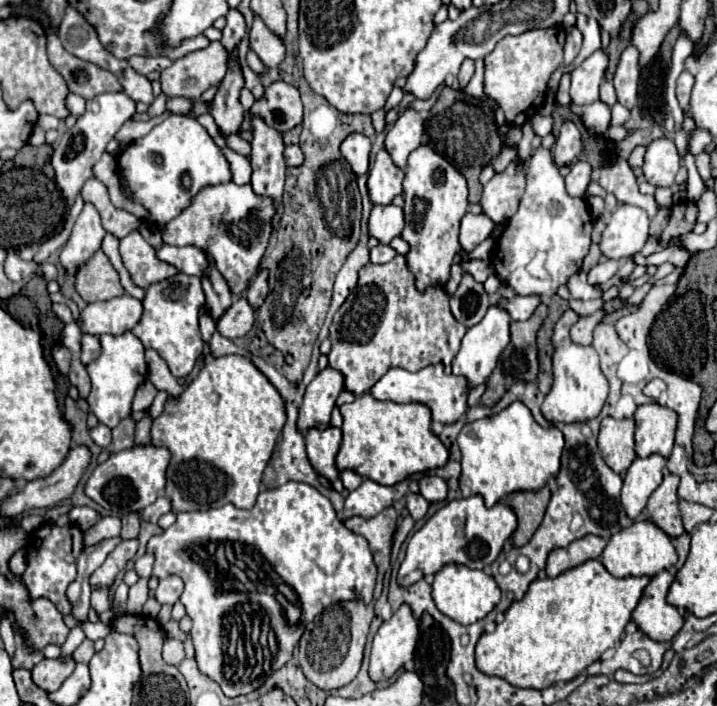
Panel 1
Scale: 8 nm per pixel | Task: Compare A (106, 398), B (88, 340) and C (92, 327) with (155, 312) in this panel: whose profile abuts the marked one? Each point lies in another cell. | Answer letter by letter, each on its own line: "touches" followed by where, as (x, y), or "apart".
A: touches (138, 338)
B: apart
C: touches (141, 315)

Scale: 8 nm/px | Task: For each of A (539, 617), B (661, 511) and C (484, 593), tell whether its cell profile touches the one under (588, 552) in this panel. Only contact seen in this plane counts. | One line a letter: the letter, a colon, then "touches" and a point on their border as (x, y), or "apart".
A: touches (571, 568)
B: apart
C: apart

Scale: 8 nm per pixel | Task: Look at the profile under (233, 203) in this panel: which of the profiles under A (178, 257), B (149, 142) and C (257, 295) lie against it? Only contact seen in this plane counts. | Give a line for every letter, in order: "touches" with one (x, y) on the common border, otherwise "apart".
A: touches (191, 245)
B: touches (191, 198)
C: touches (248, 284)

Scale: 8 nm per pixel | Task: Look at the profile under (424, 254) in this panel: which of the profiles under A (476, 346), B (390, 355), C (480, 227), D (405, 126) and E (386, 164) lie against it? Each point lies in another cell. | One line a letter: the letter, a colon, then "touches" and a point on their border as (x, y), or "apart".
A: apart
B: touches (414, 277)
C: touches (459, 228)
D: touches (410, 153)
E: touches (402, 182)

